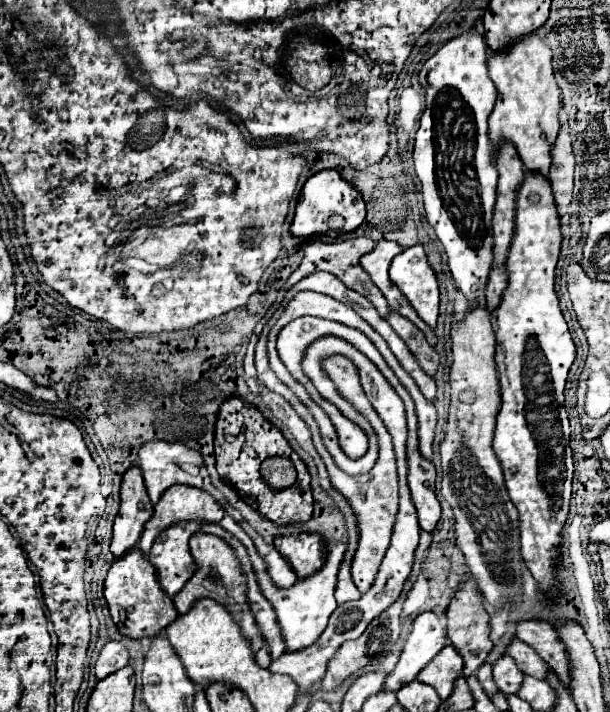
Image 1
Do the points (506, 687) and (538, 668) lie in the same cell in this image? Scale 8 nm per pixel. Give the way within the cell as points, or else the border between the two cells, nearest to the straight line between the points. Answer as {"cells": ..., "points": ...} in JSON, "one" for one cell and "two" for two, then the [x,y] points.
{"cells":"two","points":[[505,654],[509,655],[516,662],[518,669],[520,669],[520,671],[522,671],[524,675]]}

